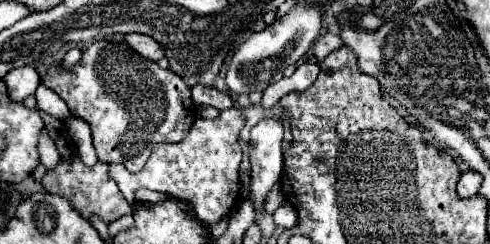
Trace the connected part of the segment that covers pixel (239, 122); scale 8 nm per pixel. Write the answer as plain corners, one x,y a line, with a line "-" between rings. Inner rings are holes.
238,108
222,110
220,116
212,120
196,118
194,126
182,142
154,146
144,170
138,174
130,174
122,164
110,164
110,174
118,182
118,188
124,192
128,202
134,202
134,190
154,188
174,198
186,200
200,222
214,226
230,214
236,198
242,198
238,172
242,150
238,144
238,134
244,128
244,122
246,118

